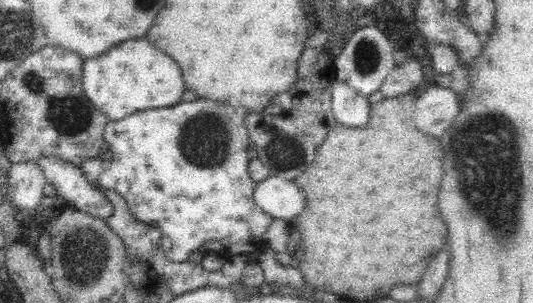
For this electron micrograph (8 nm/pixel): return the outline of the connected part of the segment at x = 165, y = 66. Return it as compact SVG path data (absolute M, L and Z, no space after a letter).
M127 39L117 43L103 55L83 63L83 90L93 104L109 121L118 121L132 113L158 107L171 107L183 99L183 79L177 63L151 47L147 39Z

